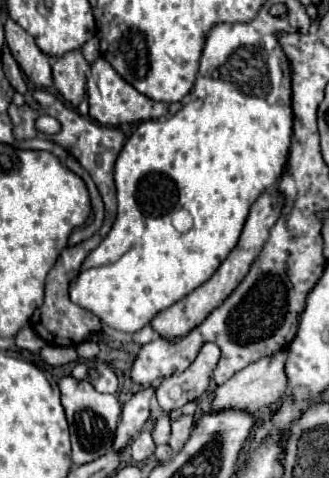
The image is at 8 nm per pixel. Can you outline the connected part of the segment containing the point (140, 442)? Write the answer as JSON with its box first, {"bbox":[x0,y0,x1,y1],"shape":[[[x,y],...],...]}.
{"bbox":[131,430,155,462],"shape":[[[141,430],[139,436],[131,442],[131,456],[135,462],[145,462],[155,450],[155,444],[151,440],[151,432],[149,430]]]}

